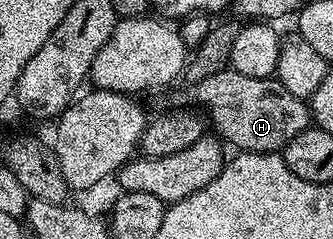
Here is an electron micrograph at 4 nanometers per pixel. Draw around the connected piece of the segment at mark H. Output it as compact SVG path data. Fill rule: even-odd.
M227 70L220 74L212 74L212 78L204 78L204 82L189 85L188 91L190 91L190 100L194 103L191 105L201 109L209 127L213 131L215 128L219 132L217 135L227 145L230 143L234 150L281 153L285 144L292 142L296 134L300 134L312 124L309 103L296 98L296 94L284 90L284 86L276 78L248 78L248 74Z

